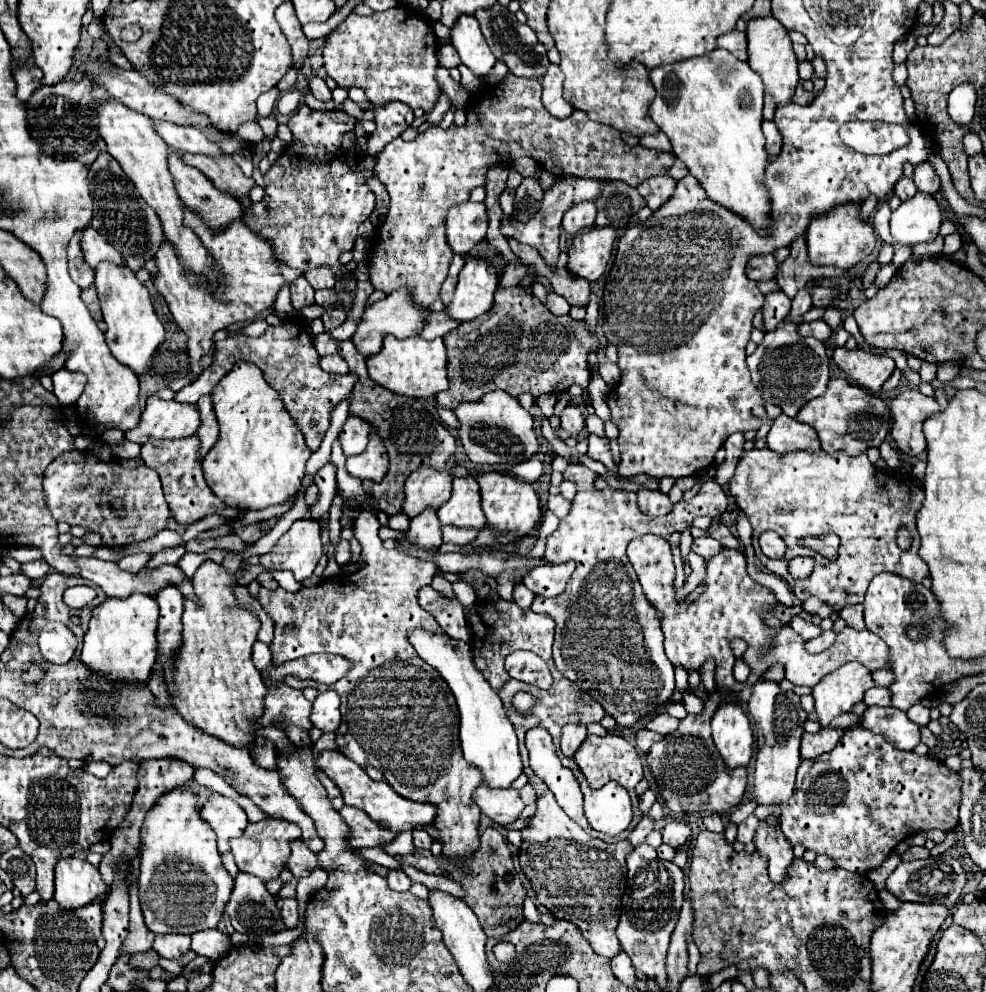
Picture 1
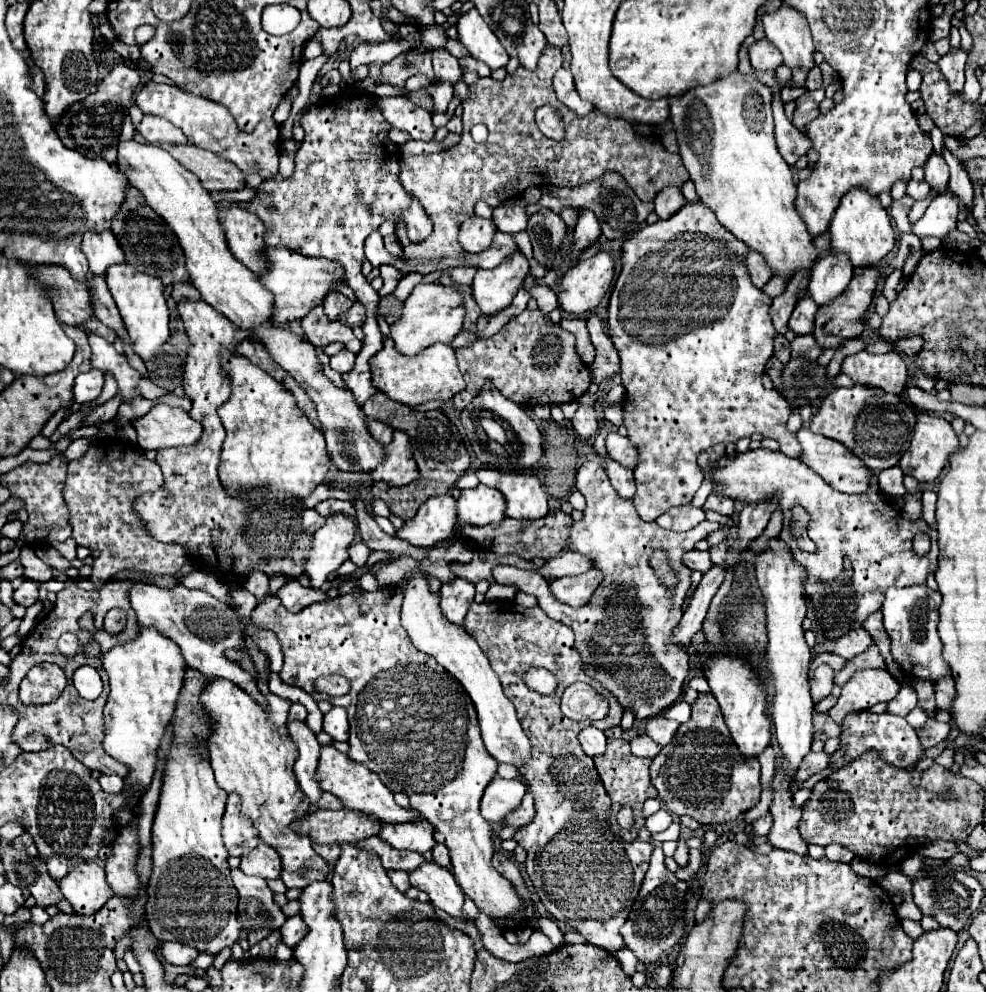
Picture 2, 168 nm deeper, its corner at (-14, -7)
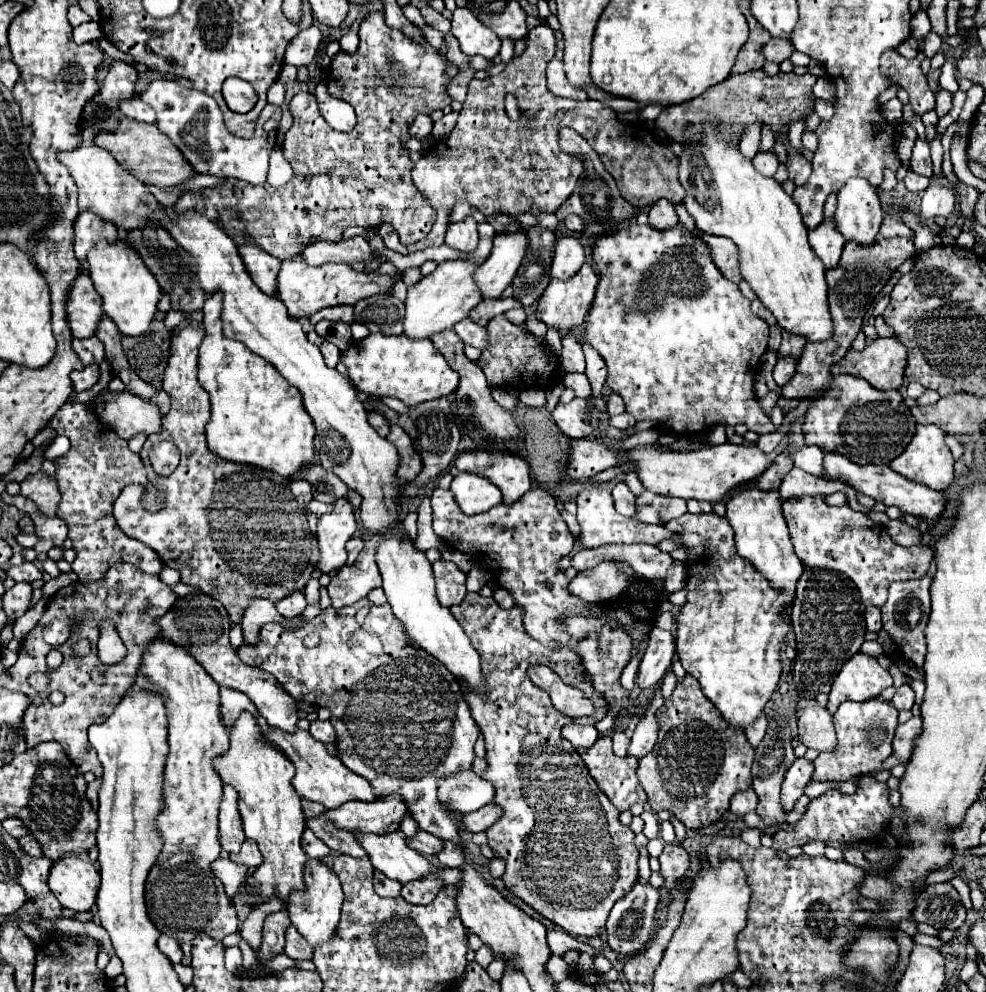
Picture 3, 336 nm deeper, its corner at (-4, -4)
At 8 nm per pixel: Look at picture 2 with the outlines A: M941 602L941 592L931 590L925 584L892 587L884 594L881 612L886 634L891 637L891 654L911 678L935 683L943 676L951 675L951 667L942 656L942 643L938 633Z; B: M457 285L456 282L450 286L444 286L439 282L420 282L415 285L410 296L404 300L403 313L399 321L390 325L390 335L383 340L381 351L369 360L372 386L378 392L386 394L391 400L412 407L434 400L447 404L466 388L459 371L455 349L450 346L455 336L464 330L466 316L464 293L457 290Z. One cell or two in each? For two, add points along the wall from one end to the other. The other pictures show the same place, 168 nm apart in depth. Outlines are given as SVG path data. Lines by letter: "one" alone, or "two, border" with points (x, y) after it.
A: one
B: two, border (388, 336), (399, 351), (409, 355), (413, 355), (432, 343), (442, 342), (449, 345)

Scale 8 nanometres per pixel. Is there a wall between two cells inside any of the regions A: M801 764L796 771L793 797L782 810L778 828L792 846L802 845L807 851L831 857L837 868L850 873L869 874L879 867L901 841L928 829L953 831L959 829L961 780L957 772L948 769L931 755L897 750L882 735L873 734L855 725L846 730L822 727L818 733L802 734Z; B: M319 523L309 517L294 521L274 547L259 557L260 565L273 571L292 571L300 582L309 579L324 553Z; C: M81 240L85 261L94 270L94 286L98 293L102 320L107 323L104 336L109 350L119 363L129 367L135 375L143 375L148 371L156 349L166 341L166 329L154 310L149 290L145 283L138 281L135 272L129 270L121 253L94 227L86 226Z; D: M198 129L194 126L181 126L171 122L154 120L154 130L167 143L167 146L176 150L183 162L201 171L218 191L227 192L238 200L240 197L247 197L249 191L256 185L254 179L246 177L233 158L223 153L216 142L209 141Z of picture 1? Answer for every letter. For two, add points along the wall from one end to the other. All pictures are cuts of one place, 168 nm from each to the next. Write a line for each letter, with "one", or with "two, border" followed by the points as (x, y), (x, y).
A: two, border (844, 730), (831, 750), (812, 758), (802, 759)
B: one
C: two, border (125, 266), (110, 261), (103, 261), (94, 270)
D: two, border (176, 151), (206, 154), (213, 158), (225, 154)

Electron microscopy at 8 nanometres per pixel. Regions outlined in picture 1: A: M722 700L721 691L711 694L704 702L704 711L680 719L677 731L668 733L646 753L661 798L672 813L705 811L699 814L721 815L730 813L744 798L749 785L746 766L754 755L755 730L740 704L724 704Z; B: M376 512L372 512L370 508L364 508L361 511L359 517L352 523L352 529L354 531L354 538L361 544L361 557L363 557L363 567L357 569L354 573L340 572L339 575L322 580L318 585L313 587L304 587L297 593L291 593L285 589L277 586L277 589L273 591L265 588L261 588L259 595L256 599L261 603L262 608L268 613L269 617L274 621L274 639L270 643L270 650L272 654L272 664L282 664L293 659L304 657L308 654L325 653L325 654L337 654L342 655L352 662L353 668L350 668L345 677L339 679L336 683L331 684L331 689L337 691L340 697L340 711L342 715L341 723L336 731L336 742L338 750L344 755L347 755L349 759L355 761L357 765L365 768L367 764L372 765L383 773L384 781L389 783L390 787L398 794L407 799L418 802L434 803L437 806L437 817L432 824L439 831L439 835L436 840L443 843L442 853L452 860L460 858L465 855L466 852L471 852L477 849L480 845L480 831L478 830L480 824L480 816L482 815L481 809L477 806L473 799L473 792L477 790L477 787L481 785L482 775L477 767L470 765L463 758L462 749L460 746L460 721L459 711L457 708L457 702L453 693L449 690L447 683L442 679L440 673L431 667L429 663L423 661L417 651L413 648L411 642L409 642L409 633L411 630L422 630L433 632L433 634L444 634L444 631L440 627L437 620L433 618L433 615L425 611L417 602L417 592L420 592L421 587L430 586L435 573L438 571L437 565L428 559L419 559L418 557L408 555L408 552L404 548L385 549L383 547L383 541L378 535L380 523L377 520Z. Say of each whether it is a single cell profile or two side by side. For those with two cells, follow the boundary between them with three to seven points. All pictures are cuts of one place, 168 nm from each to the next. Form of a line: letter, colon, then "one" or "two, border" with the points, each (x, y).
A: two, border (723, 703), (710, 719), (712, 742), (717, 754), (730, 768), (745, 767)
B: one

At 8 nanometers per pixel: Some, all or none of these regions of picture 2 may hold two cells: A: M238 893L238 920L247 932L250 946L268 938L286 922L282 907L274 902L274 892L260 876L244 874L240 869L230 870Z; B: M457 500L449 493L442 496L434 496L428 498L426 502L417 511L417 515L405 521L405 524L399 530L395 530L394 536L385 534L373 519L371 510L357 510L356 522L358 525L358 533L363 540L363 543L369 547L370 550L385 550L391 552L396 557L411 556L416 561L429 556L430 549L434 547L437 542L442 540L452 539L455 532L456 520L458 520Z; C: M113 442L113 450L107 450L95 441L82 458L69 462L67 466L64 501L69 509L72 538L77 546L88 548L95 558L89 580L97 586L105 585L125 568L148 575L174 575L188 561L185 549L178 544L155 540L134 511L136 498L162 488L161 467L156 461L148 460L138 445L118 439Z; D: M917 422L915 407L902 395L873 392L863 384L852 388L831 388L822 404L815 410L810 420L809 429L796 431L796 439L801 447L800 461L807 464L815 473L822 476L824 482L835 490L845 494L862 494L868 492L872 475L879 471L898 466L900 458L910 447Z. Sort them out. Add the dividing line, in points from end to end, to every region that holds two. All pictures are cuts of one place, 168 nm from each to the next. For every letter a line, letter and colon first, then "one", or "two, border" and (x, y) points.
A: one
B: two, border (393, 536), (408, 541), (418, 548), (429, 549)
C: one
D: two, border (809, 429), (842, 443), (873, 473)

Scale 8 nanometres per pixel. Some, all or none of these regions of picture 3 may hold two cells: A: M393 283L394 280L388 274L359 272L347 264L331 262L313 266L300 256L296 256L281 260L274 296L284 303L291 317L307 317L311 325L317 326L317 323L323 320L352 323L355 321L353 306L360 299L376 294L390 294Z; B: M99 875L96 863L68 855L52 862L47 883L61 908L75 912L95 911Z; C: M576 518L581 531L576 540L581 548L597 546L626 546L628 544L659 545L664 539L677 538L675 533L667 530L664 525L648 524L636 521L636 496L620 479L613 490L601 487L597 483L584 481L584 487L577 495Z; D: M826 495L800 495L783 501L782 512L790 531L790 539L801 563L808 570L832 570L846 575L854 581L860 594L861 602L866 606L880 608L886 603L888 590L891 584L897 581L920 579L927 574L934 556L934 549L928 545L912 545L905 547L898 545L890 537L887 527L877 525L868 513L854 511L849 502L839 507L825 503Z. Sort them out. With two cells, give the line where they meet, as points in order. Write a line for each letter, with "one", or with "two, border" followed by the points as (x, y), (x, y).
A: two, border (353, 305), (337, 304), (335, 306), (325, 306), (307, 317)
B: one
C: two, border (610, 491), (613, 506), (621, 514), (633, 517)
D: one

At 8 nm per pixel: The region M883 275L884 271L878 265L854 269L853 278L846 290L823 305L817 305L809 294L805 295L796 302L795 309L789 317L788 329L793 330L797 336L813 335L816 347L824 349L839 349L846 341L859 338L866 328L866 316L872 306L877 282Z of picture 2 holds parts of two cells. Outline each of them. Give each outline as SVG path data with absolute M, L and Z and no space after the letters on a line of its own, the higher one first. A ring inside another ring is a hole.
M878 265L863 266L854 269L851 283L840 296L833 300L819 305L814 318L813 339L816 347L839 349L846 341L862 336L866 328L866 316L872 306L873 297L876 292L877 282L884 275L884 271Z
M809 294L798 299L795 309L789 317L788 329L793 330L797 336L812 335L817 309L819 309L819 305L810 298Z

